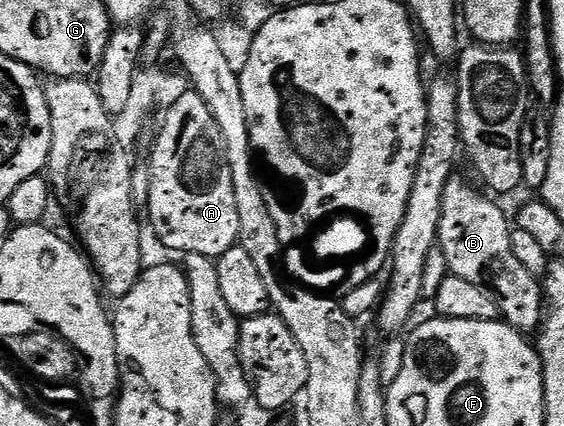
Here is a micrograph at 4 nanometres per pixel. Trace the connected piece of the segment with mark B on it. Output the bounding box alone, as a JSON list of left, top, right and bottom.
[436,175,542,335]

